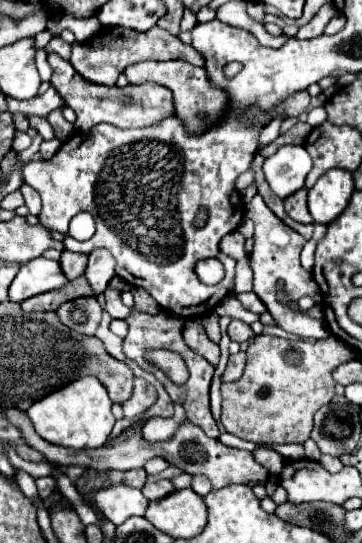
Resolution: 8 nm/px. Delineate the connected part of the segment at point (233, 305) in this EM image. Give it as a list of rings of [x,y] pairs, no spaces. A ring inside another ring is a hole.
[[[233,295],[225,297],[225,299],[219,303],[219,315],[221,315],[221,317],[223,317],[223,315],[235,317],[235,319],[241,319],[241,321],[245,321],[245,323],[249,323],[249,325],[259,319],[259,315],[255,315],[255,313],[251,313],[251,311],[245,311],[245,309],[241,307],[241,303],[239,303]]]

